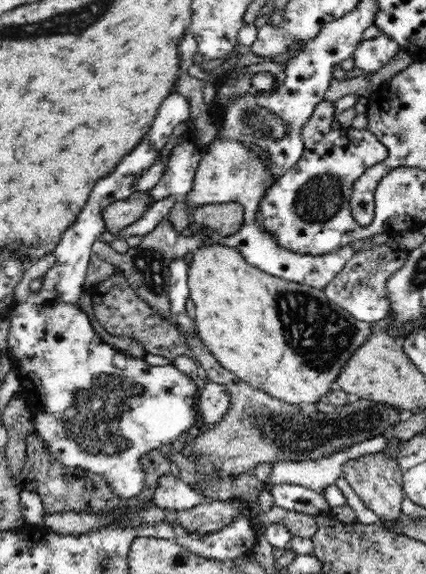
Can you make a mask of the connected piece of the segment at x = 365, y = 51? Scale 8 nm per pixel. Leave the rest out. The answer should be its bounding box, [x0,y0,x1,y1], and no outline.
[352,33,401,76]

